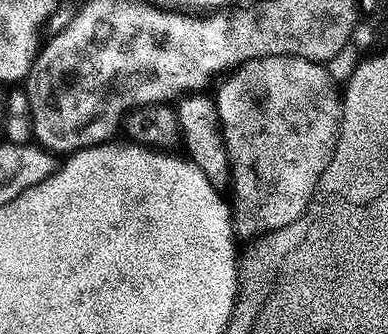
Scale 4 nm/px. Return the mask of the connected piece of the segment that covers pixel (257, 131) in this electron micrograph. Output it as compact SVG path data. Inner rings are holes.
M268 56L258 60L250 60L245 66L236 67L220 84L221 86L217 88L216 94L214 93L214 101L217 120L222 127L224 137L225 152L223 156L228 160L231 174L230 191L232 190L232 198L230 194L230 209L232 212L232 229L237 239L248 238L247 240L255 240L261 238L264 234L272 234L276 230L294 224L308 211L308 205L312 202L314 192L318 188L322 172L326 172L326 164L330 164L330 156L334 156L334 148L338 144L340 117L342 116L342 108L340 107L342 94L337 83L333 82L332 77L328 74L327 65L311 62L305 58L290 58L288 56Z

